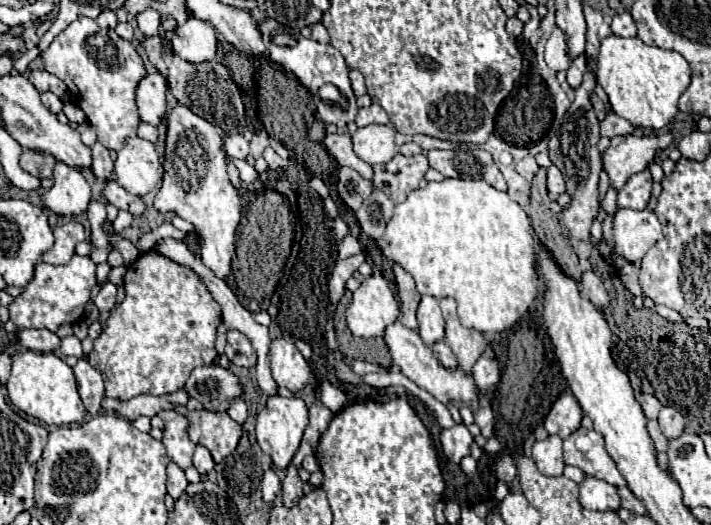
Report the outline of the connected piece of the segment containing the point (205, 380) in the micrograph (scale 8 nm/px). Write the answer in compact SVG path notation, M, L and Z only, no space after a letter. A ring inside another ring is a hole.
M209 364L209 366L199 366L191 372L185 390L189 398L195 398L203 404L205 410L215 410L215 412L227 412L231 402L237 398L243 398L245 386L237 374L233 374L229 368L223 368L219 364ZM199 384L211 384L217 394L215 398L199 388Z

